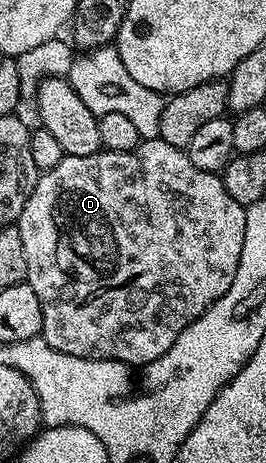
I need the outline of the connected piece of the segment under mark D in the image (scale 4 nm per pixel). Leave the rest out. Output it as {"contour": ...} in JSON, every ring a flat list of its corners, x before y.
{"contour":[[143,139,132,151,99,151,92,155,63,156,56,167,45,170,39,176,16,222,20,239,24,239,24,259,28,263,26,281,32,291,36,291,36,299,40,299,42,308,40,336,56,351,93,361,122,361,126,365,141,367,160,359,160,355,164,355,164,351,176,343,176,335,180,335,188,323,204,315,204,311,208,311,208,307,212,307,212,303,216,303,216,299,220,299,220,295,232,287,232,279,236,279,236,267,240,267,240,247,244,247,246,210,247,206,236,203,236,199,228,195,219,174,200,171,200,167,195,167,192,159,188,159,185,149,172,147,172,143,164,143,161,139]]}

